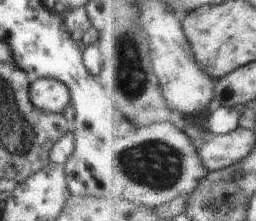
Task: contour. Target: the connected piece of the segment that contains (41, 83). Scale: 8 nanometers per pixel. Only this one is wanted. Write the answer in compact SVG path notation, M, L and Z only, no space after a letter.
M38 78L30 84L30 102L48 113L70 113L70 89L53 78Z

